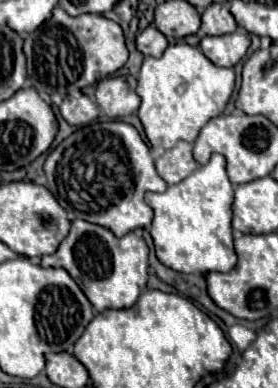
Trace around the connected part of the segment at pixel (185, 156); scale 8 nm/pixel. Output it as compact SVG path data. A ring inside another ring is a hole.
M179 142L175 148L167 150L157 162L157 172L159 176L169 184L177 184L181 180L185 180L195 168L197 162L193 158L193 146L189 142Z

